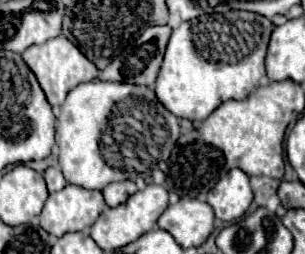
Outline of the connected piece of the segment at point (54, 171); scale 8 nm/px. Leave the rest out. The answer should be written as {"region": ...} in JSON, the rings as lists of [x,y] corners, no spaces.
{"region":[[[48,168],[48,170],[44,172],[44,180],[46,180],[48,192],[58,192],[58,190],[62,190],[62,188],[68,184],[68,182],[64,180],[60,168]]]}

